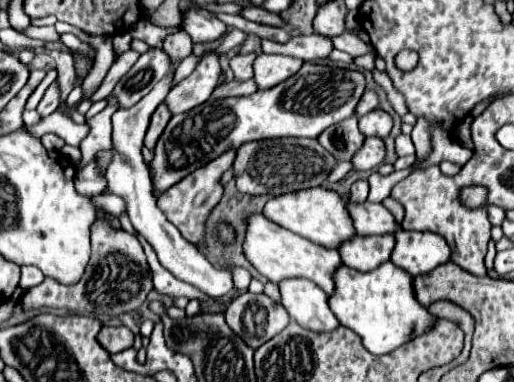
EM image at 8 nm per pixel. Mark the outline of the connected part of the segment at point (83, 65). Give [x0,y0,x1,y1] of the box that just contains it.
[71,51,93,79]

